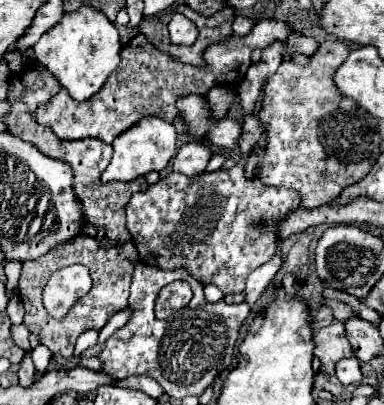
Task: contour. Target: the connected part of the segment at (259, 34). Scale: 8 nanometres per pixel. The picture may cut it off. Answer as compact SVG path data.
M260 20L254 24L248 36L244 38L230 38L228 42L208 46L204 52L206 68L188 66L182 62L176 62L166 52L158 50L150 40L130 40L130 42L142 42L140 46L124 46L120 56L122 62L116 68L116 72L108 78L104 88L96 92L90 100L76 102L72 96L62 88L56 96L52 96L46 104L40 104L36 110L36 122L46 124L52 128L52 132L60 140L82 140L82 138L98 138L106 144L112 144L112 140L130 128L134 122L138 122L144 116L158 116L162 120L172 122L176 118L176 98L188 96L188 94L206 94L216 84L228 84L232 86L242 82L242 74L246 74L250 66L250 52L254 48L266 48L274 40L280 40L286 44L286 38L290 34L290 28L284 22L278 20Z

